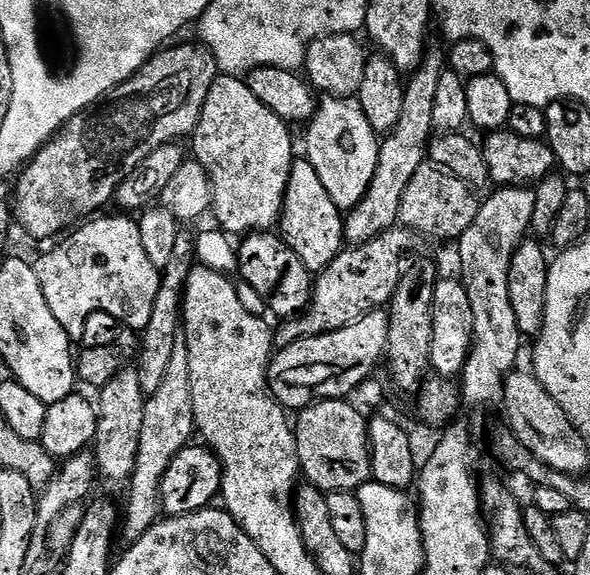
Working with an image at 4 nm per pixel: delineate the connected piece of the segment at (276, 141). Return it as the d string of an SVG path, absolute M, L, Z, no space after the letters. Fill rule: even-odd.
M220 76L215 79L213 88L209 88L209 96L205 96L205 104L201 108L201 116L189 143L195 149L194 161L205 168L211 181L211 205L218 229L228 236L246 236L270 231L279 225L279 214L283 210L285 188L289 182L291 163L296 161L297 154L291 147L291 130L288 123L283 122L247 86L239 76Z

